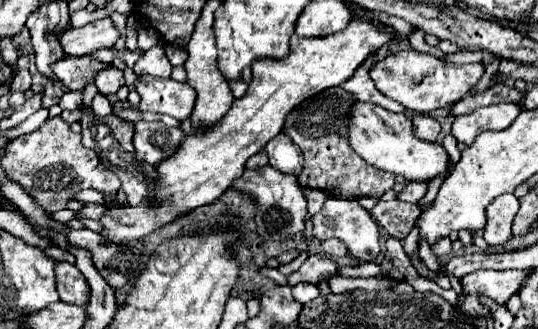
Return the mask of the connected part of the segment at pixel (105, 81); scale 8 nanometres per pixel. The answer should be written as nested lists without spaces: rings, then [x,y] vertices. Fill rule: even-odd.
[[[109,68],[109,70],[103,70],[97,74],[95,78],[95,84],[99,88],[99,92],[103,96],[109,96],[109,94],[117,94],[117,90],[125,84],[123,80],[123,72],[117,70],[117,68]]]

